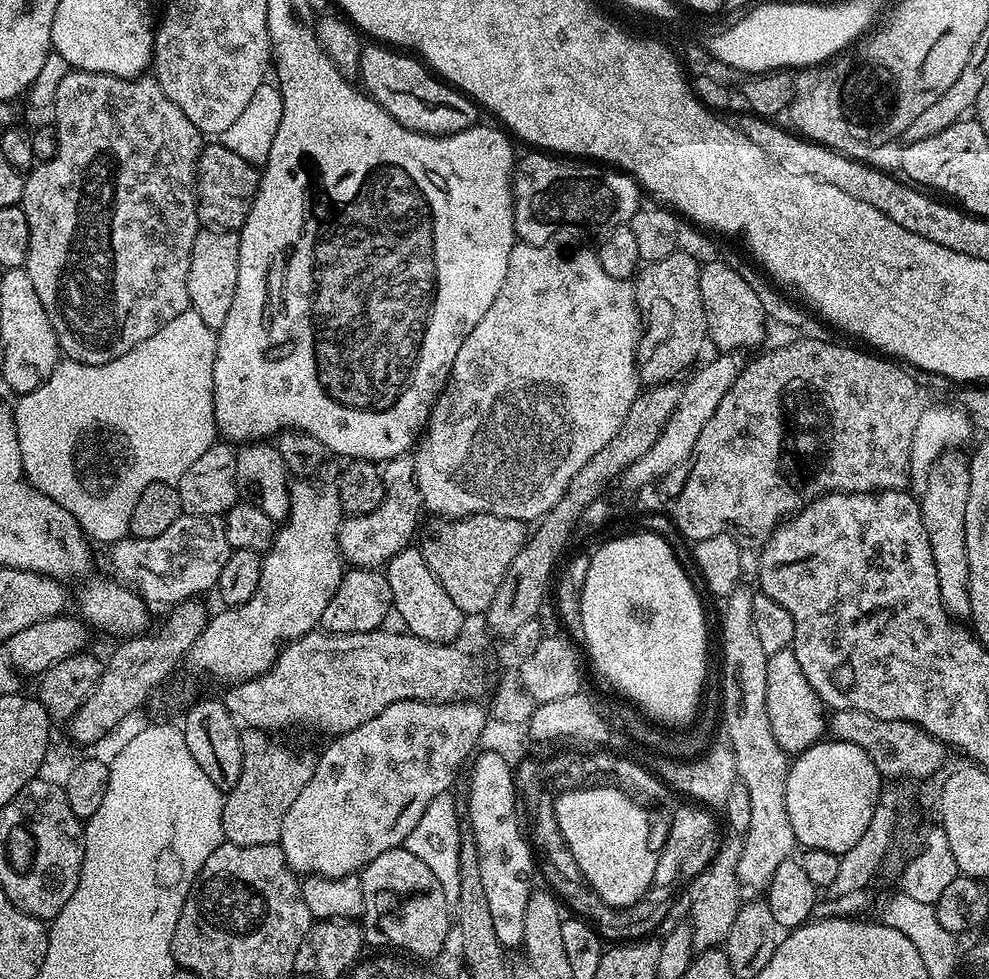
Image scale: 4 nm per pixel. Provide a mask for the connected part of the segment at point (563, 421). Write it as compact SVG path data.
M517 242L510 250L510 258L506 266L506 278L502 282L502 290L498 290L498 298L490 302L490 310L482 314L482 322L470 330L466 342L458 350L458 358L454 358L452 373L440 390L440 396L432 407L432 415L414 448L416 462L416 481L420 491L423 507L432 511L436 518L459 518L474 514L494 514L506 518L518 518L525 522L536 522L543 518L562 498L562 494L570 486L574 474L618 434L618 426L622 426L622 418L626 418L626 410L634 402L638 391L638 373L636 371L636 348L642 335L640 308L636 304L636 290L629 281L610 278L606 270L602 270L602 262L598 262L595 251L588 246L567 248L567 243L525 244Z

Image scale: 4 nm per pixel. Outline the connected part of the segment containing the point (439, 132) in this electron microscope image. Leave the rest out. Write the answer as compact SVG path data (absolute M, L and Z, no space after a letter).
M368 42L360 49L359 83L363 91L382 105L402 126L415 132L424 132L427 136L449 136L467 128L477 127L476 112L478 108L463 92L452 87L443 79L437 78L415 55L393 50L380 42Z

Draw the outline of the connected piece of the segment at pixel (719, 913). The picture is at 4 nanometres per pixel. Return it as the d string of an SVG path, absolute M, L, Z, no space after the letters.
M732 838L716 852L716 857L692 880L692 937L694 949L719 949L725 943L742 903L742 885L738 878L738 858L742 858L743 839Z

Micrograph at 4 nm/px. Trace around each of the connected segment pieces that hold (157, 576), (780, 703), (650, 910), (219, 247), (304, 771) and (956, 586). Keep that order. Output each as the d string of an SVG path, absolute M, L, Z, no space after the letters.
M181 514L174 526L158 534L158 538L125 538L111 545L111 575L135 589L149 605L175 606L181 600L199 597L199 592L211 593L215 589L229 551L221 517Z
M791 648L778 650L778 654L768 657L766 662L766 714L778 746L789 754L799 754L813 748L821 743L825 735L826 705L818 698L814 686L806 682L806 674L802 674L798 658Z
M548 859L543 861L543 866L544 880L549 884L547 887L551 889L553 893L556 891L557 894L576 911L573 913L575 913L579 919L587 920L588 923L600 933L605 941L639 942L641 940L647 940L653 934L656 934L656 931L659 933L661 929L669 923L668 915L672 912L672 893L674 893L671 887L653 886L649 888L643 900L639 900L636 904L631 904L629 908L612 908L608 904L602 904L595 890L589 888L583 879L578 881L567 879L565 875L554 866L552 861Z
M204 228L196 233L194 250L190 254L188 275L188 298L191 311L196 312L206 326L220 329L230 314L230 302L234 302L234 290L238 286L238 254L240 238L236 232L218 232Z
M245 727L240 734L242 746L242 774L238 778L238 786L234 786L231 792L224 796L222 806L222 830L227 843L238 846L266 846L267 844L279 844L282 834L282 822L294 806L294 798L306 790L306 782L316 773L317 757L308 752L295 752L276 740L271 740L267 731L258 728Z
M949 450L936 459L928 485L920 500L922 522L934 554L934 570L938 570L938 590L949 617L967 617L970 606L970 562L966 558L966 498L970 494L969 461L960 450Z

